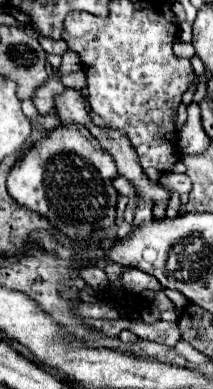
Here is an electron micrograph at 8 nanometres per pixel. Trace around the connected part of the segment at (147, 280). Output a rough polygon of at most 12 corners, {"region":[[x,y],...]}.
{"region":[[138,270],[122,274],[122,286],[140,294],[146,288],[162,290],[154,276]]}

